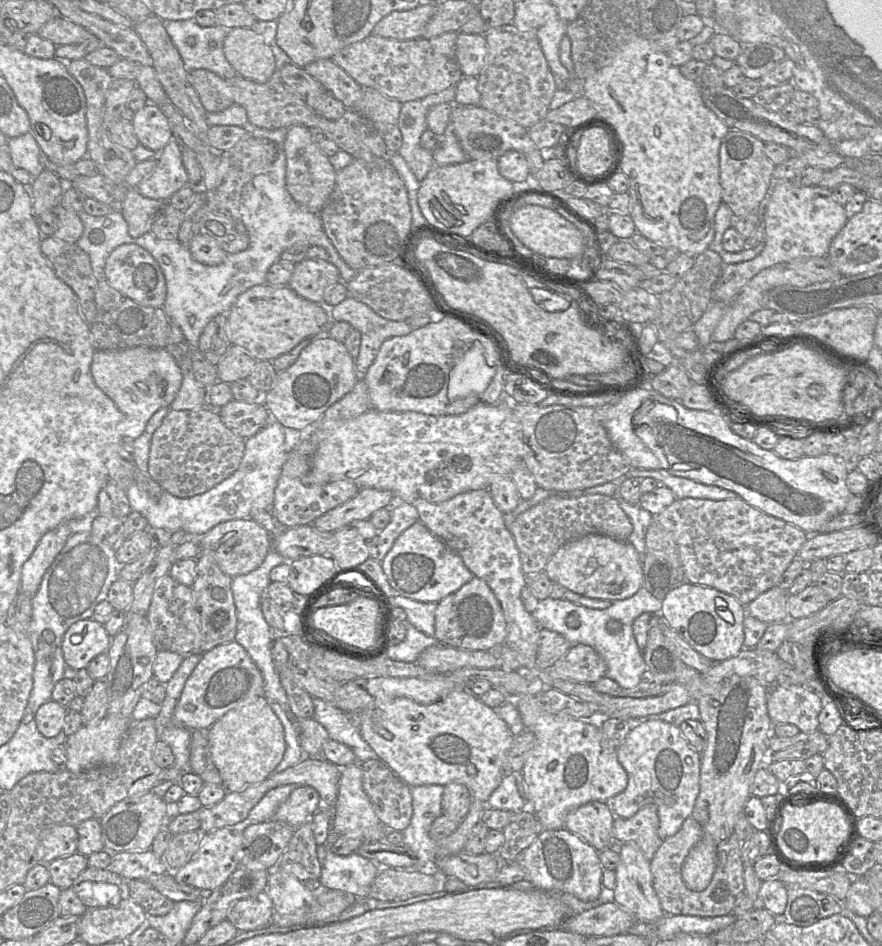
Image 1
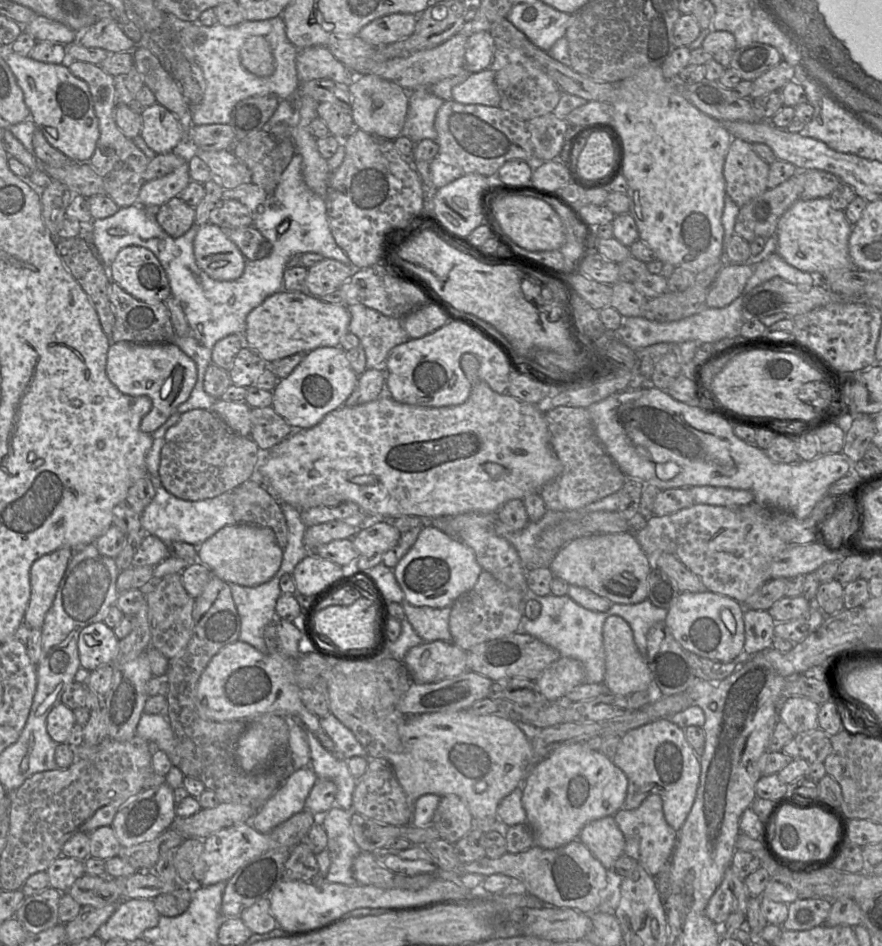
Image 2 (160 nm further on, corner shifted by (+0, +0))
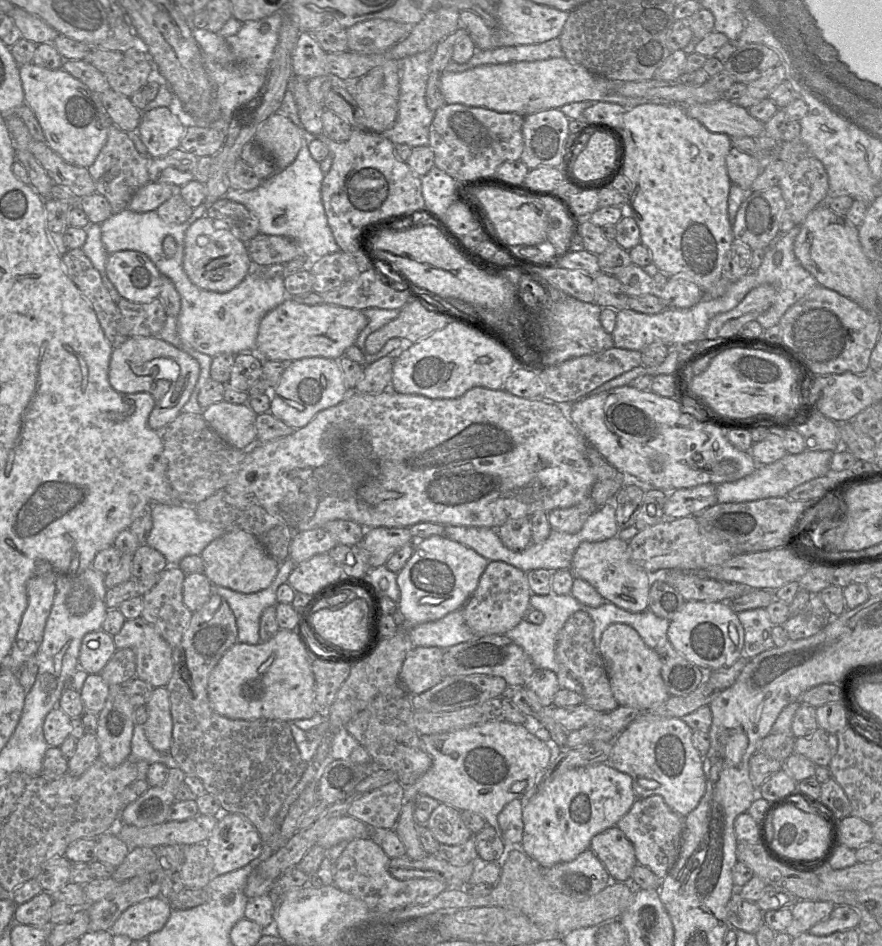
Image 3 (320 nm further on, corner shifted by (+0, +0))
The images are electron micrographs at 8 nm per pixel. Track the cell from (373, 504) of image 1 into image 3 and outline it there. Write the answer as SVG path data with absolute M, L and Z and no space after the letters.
M324 527L299 531L293 534L290 543L289 558L300 564L317 554L328 553L339 543Z

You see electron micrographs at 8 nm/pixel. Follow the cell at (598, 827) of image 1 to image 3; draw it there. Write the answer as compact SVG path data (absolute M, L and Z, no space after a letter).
M613 826L596 834L589 847L603 863L612 881L629 882L637 860L632 843Z

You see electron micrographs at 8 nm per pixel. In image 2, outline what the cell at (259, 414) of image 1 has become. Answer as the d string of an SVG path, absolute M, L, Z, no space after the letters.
M272 407L252 408L250 419L249 437L263 451L278 445L294 431Z

